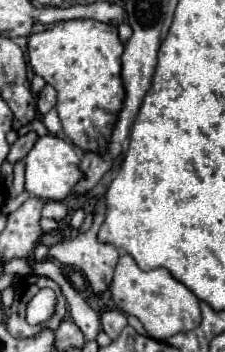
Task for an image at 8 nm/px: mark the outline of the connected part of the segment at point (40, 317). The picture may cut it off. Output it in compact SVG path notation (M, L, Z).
M50 288L46 290L40 290L28 304L28 310L26 310L26 320L30 324L42 324L46 322L52 314L54 314L54 308L56 308L56 296Z

